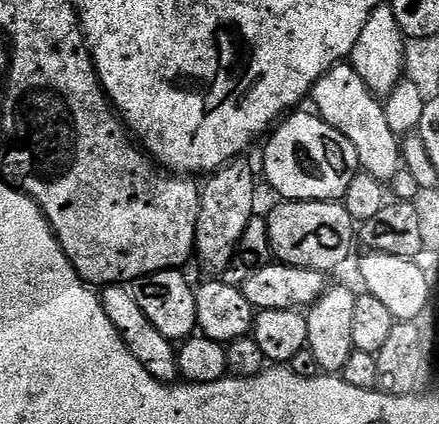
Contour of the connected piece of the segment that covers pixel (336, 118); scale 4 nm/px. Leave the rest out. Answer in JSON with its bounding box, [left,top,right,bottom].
[312,62,403,182]

